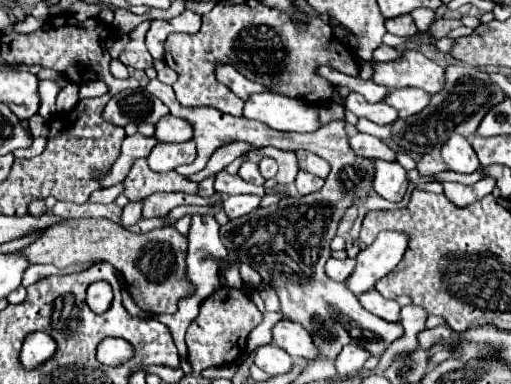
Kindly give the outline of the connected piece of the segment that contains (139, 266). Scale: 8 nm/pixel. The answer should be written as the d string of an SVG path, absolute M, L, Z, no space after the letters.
M68 219L68 221L60 221L52 227L48 227L48 231L38 241L34 241L34 245L28 245L26 249L22 249L20 255L24 255L32 263L52 263L58 269L66 269L74 263L88 265L88 263L94 263L96 257L102 261L110 261L124 275L128 291L132 293L134 301L144 311L158 315L158 313L174 313L180 295L184 295L184 291L188 291L188 283L184 283L186 247L188 247L186 237L182 237L174 227L162 227L162 229L150 231L150 233L132 233L108 219Z

